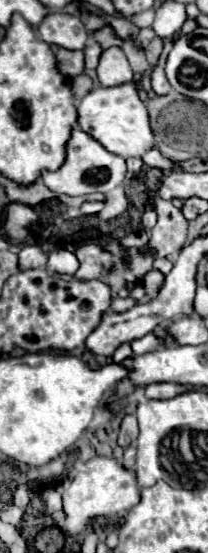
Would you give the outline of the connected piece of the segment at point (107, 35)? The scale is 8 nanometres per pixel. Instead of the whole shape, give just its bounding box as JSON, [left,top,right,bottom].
[91,24,121,48]

